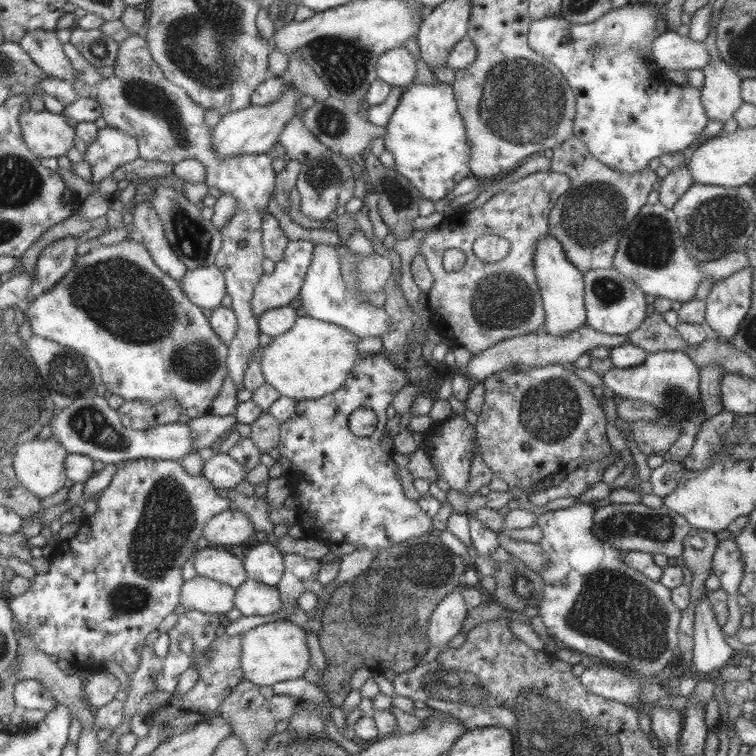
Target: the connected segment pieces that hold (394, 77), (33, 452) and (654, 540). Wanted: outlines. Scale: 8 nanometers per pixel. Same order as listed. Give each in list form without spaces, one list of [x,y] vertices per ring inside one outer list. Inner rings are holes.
[[[405,47],[392,48],[379,56],[375,63],[375,72],[377,79],[392,87],[407,87],[415,77],[415,56]]]
[[[49,436],[15,446],[12,468],[18,482],[37,498],[55,494],[65,483],[63,461],[67,450]]]
[[[610,503],[596,507],[593,512],[591,531],[598,539],[609,543],[621,552],[641,551],[649,554],[665,554],[669,558],[677,558],[682,552],[683,538],[691,530],[691,525],[672,510],[660,507],[649,508],[641,503]]]

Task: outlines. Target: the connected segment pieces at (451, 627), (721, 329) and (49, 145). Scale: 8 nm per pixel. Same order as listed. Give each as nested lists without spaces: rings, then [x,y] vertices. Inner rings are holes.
[[[457,586],[432,611],[426,627],[428,647],[444,648],[462,628],[469,608],[461,598],[465,586]]]
[[[743,268],[714,282],[708,291],[703,324],[717,333],[722,340],[730,341],[739,329],[751,300],[751,270]]]
[[[47,110],[20,111],[18,124],[28,150],[39,159],[66,156],[74,146],[74,129],[67,125],[66,118]]]

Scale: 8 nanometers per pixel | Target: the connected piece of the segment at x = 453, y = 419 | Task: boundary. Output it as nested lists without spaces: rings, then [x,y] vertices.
[[[449,415],[443,421],[433,421],[432,426],[425,431],[423,450],[431,456],[433,470],[437,478],[444,480],[451,489],[463,492],[469,479],[470,460],[475,452],[475,426],[465,421],[463,416]]]

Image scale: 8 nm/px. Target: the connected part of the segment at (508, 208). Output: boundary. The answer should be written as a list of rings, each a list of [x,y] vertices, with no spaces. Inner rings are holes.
[[[533,172],[531,175],[525,176],[524,178],[519,178],[515,182],[510,182],[506,184],[506,188],[503,191],[497,192],[493,194],[491,198],[484,202],[480,207],[475,207],[469,211],[461,211],[458,210],[456,214],[450,214],[449,216],[443,217],[442,221],[439,222],[437,226],[433,226],[425,230],[425,235],[421,238],[419,252],[423,256],[426,268],[429,269],[429,272],[433,274],[433,285],[431,288],[425,293],[426,294],[426,308],[428,309],[429,315],[428,320],[435,332],[437,332],[443,340],[449,345],[457,345],[465,347],[471,354],[477,354],[491,345],[495,345],[495,343],[499,341],[503,341],[505,339],[510,339],[519,335],[525,335],[531,332],[536,332],[537,328],[542,327],[543,321],[545,321],[545,314],[542,307],[542,298],[539,292],[539,285],[537,285],[537,281],[534,280],[534,272],[533,272],[533,256],[536,248],[536,243],[540,242],[539,238],[543,238],[543,236],[550,236],[549,229],[549,210],[551,210],[551,206],[555,204],[555,200],[557,198],[562,197],[564,193],[570,188],[569,178],[563,174],[555,173],[555,172]],[[481,235],[497,235],[501,236],[501,238],[505,238],[507,243],[510,245],[509,253],[502,259],[497,260],[497,262],[493,262],[492,264],[486,264],[481,262],[479,258],[476,258],[472,252],[473,242],[477,237]],[[448,249],[457,249],[461,251],[465,255],[465,263],[462,268],[459,270],[446,272],[442,266],[442,255],[443,252]]]

